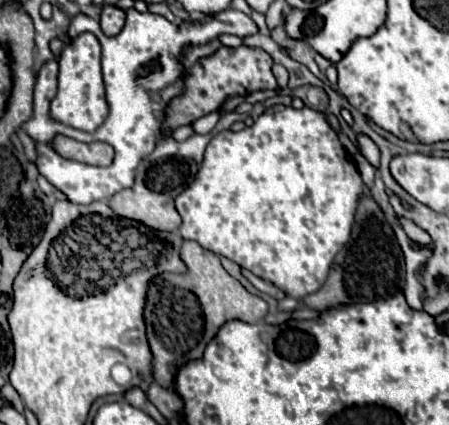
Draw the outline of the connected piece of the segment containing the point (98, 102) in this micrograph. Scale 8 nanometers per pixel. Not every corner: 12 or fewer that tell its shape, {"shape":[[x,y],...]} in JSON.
{"shape":[[95,35],[67,37],[55,121],[95,131],[107,101]]}

